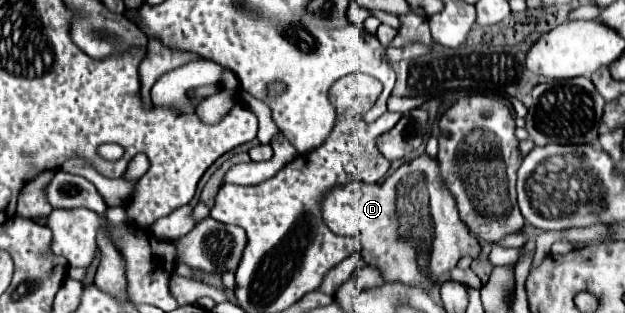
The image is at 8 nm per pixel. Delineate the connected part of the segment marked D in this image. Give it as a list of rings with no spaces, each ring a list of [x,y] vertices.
[[[427,155],[401,165],[383,183],[352,181],[345,187],[335,187],[325,197],[323,219],[333,233],[361,241],[361,257],[367,265],[379,267],[385,283],[405,283],[425,293],[431,291],[433,283],[441,283],[441,277],[463,255],[479,255],[477,237],[461,223],[453,197],[441,185],[437,161]]]

